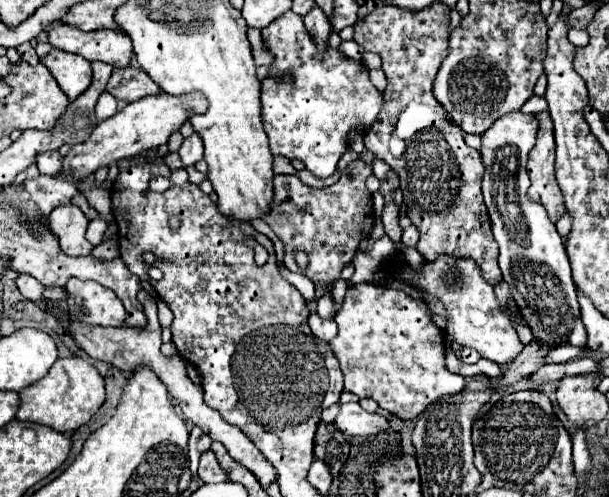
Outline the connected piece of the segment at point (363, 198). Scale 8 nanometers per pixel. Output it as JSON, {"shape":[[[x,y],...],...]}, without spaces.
{"shape":[[[357,159],[347,165],[341,179],[331,187],[313,189],[301,183],[295,175],[275,175],[273,179],[273,203],[263,221],[273,229],[285,248],[284,264],[290,271],[299,271],[293,251],[305,249],[309,255],[309,267],[303,271],[315,287],[331,285],[339,277],[341,269],[351,263],[359,241],[373,229],[373,199],[365,187],[365,179],[371,175],[371,165]]]}

